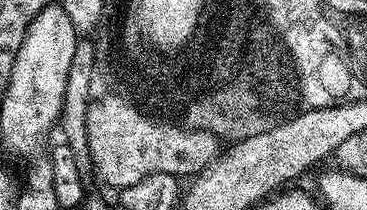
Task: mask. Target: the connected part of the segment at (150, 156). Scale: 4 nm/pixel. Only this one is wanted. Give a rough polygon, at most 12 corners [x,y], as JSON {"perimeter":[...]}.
{"perimeter":[[94,102],[85,139],[114,189],[197,177],[218,136]]}

